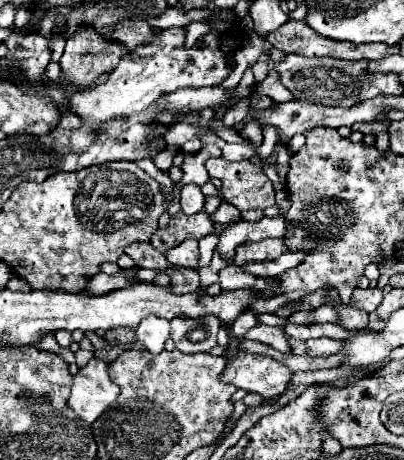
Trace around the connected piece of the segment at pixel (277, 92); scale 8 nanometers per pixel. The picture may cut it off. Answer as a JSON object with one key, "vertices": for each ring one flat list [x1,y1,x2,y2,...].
{"vertices":[[270,59,270,63,268,63,268,67,270,67,268,77,256,86,255,92,250,98,251,106,253,107,258,99,263,95,272,97,276,103,282,103,282,101,294,99,294,97,292,97,292,93,290,93,286,87,282,87,282,85,280,85,280,81,278,81,278,77,276,77,276,71,274,71,274,61,272,61,272,59]]}

